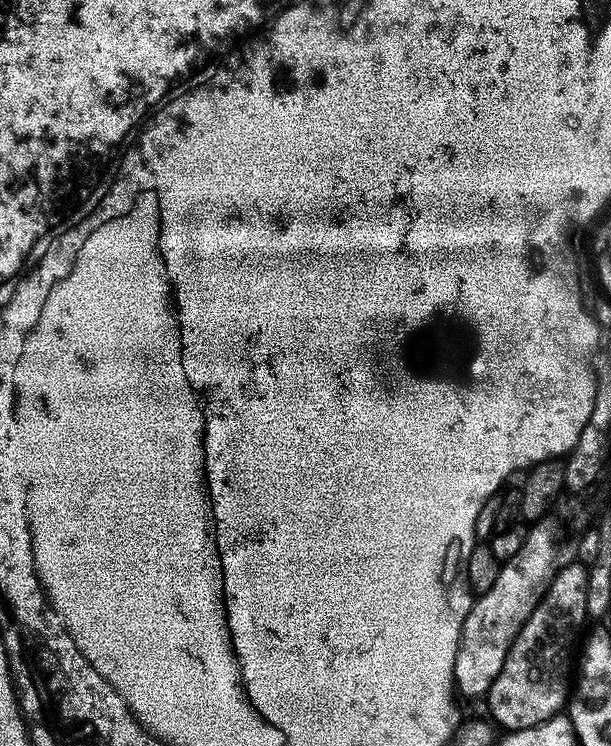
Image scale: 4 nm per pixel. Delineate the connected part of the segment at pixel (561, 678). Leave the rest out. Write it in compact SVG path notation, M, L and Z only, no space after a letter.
M583 563L568 564L561 567L556 573L556 577L550 582L542 602L526 618L522 630L514 638L510 650L506 654L506 662L502 662L502 670L498 678L490 686L486 697L488 708L492 711L491 719L497 725L501 724L506 730L518 728L533 728L535 724L541 724L543 720L549 720L551 716L561 715L562 709L569 703L570 688L568 692L568 679L574 676L574 656L572 651L577 651L576 635L580 632L584 620L588 616L586 610L586 582L588 581L588 568Z

